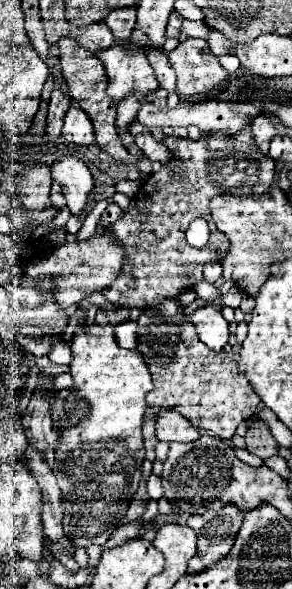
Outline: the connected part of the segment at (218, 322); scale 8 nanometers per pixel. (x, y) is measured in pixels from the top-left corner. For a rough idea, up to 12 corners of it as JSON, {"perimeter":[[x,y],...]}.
{"perimeter":[[218,304],[190,316],[200,342],[222,350],[230,336]]}

